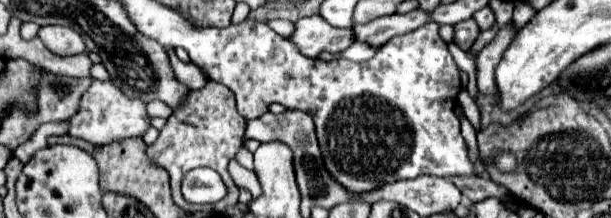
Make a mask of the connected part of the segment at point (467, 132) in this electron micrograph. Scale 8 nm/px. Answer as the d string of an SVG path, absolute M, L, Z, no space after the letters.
M466 115L460 117L460 123L462 123L462 135L470 147L470 155L478 153L478 145L476 145L476 129L472 127L472 123L466 119Z

